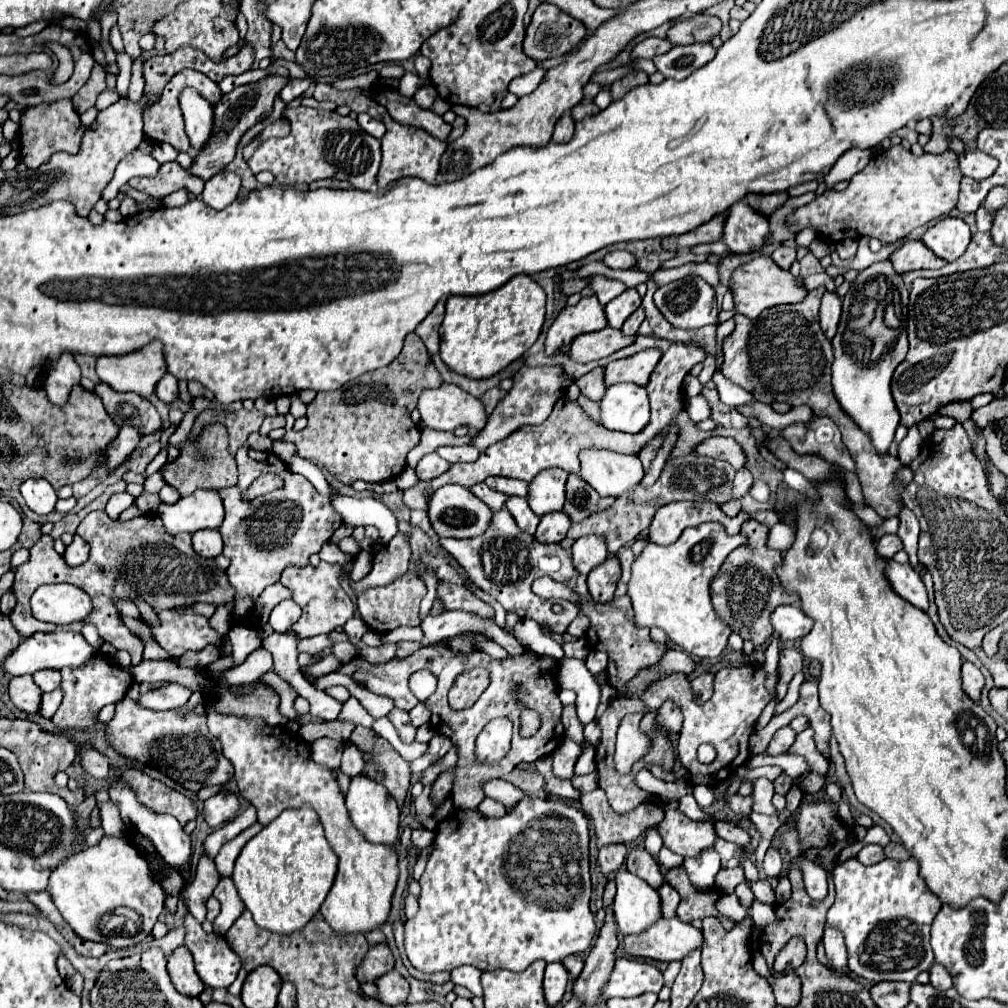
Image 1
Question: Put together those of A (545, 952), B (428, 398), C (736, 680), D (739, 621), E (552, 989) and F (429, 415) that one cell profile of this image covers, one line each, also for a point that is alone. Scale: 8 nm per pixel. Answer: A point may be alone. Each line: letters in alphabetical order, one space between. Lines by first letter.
A
B F
C
D
E

